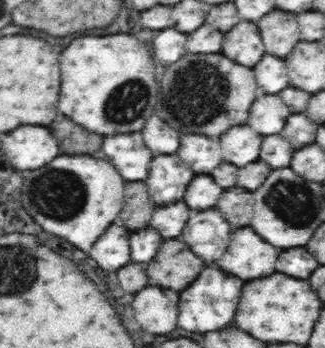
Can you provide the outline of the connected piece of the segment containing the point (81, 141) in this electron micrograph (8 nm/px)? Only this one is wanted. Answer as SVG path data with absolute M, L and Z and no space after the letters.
M59 116L55 122L51 122L49 128L51 132L55 132L63 154L95 154L97 150L101 150L101 136L79 128L79 124L69 120L67 116Z

